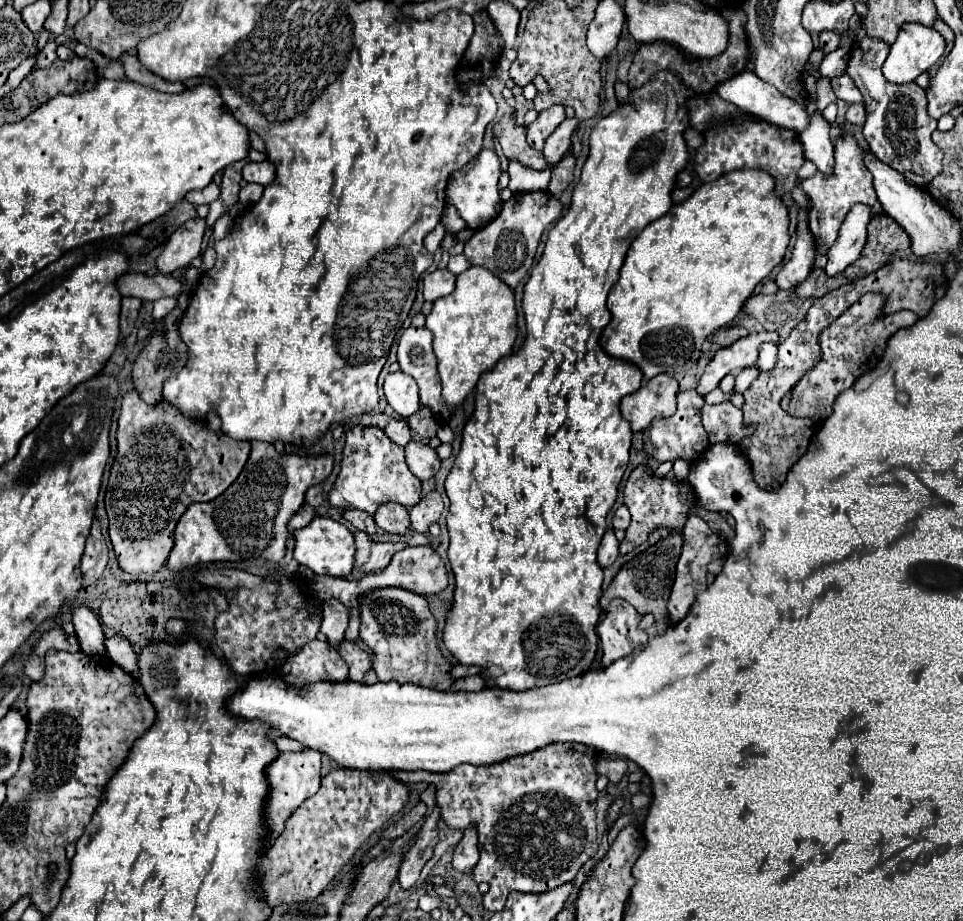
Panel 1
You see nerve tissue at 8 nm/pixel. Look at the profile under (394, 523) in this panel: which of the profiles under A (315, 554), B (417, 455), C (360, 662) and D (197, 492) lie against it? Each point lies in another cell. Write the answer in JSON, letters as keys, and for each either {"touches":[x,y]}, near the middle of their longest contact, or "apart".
{"A":"apart","B":"apart","C":"apart","D":"apart"}

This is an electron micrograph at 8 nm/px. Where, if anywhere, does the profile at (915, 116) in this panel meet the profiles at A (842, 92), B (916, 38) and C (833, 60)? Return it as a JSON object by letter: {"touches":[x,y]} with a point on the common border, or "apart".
{"A":{"touches":[855,85]},"B":{"touches":[885,76]},"C":{"touches":[847,60]}}

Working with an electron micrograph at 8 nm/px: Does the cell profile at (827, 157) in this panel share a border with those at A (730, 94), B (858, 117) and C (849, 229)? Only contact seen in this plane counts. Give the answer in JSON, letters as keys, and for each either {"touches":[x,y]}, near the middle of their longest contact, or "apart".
{"A":{"touches":[805,126]},"B":"apart","C":"apart"}

